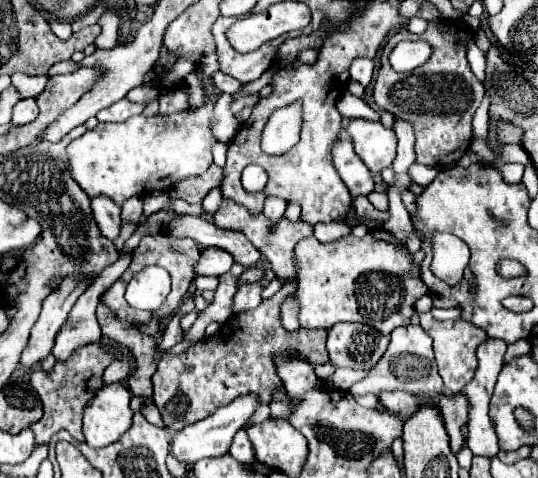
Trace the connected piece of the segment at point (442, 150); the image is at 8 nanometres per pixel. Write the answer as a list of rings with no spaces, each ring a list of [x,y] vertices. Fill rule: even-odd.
[[[447,20],[441,28],[429,22],[423,34],[411,34],[409,30],[399,30],[383,48],[381,68],[373,86],[373,100],[379,108],[409,120],[415,126],[415,152],[417,162],[425,166],[453,166],[471,144],[471,120],[479,108],[485,88],[471,72],[467,62],[467,44],[473,38],[473,30],[461,20]],[[403,40],[425,40],[433,48],[431,58],[409,74],[397,74],[391,70],[389,54]]]

